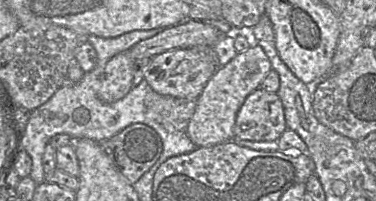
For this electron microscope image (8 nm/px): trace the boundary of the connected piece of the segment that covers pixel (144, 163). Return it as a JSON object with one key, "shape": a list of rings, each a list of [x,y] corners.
{"shape":[[[142,123],[128,125],[99,144],[120,175],[131,185],[151,169],[163,151],[158,133]]]}

